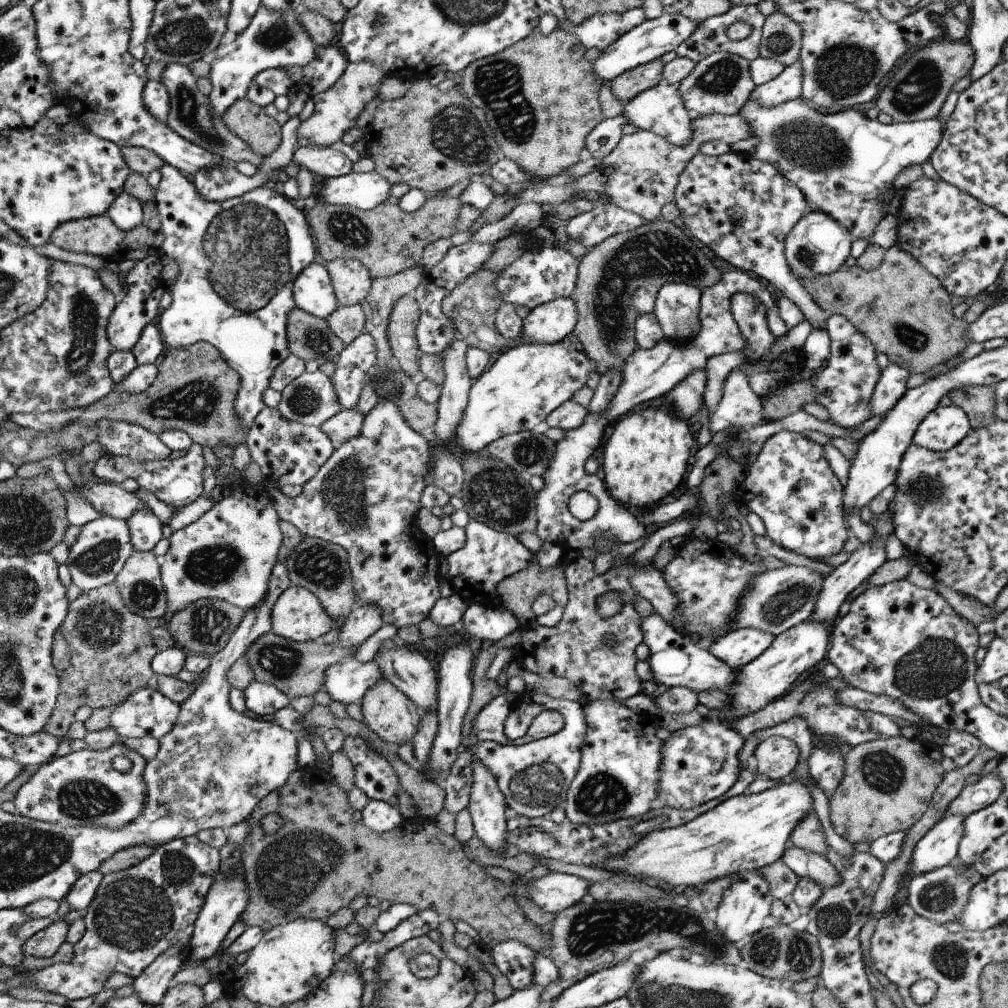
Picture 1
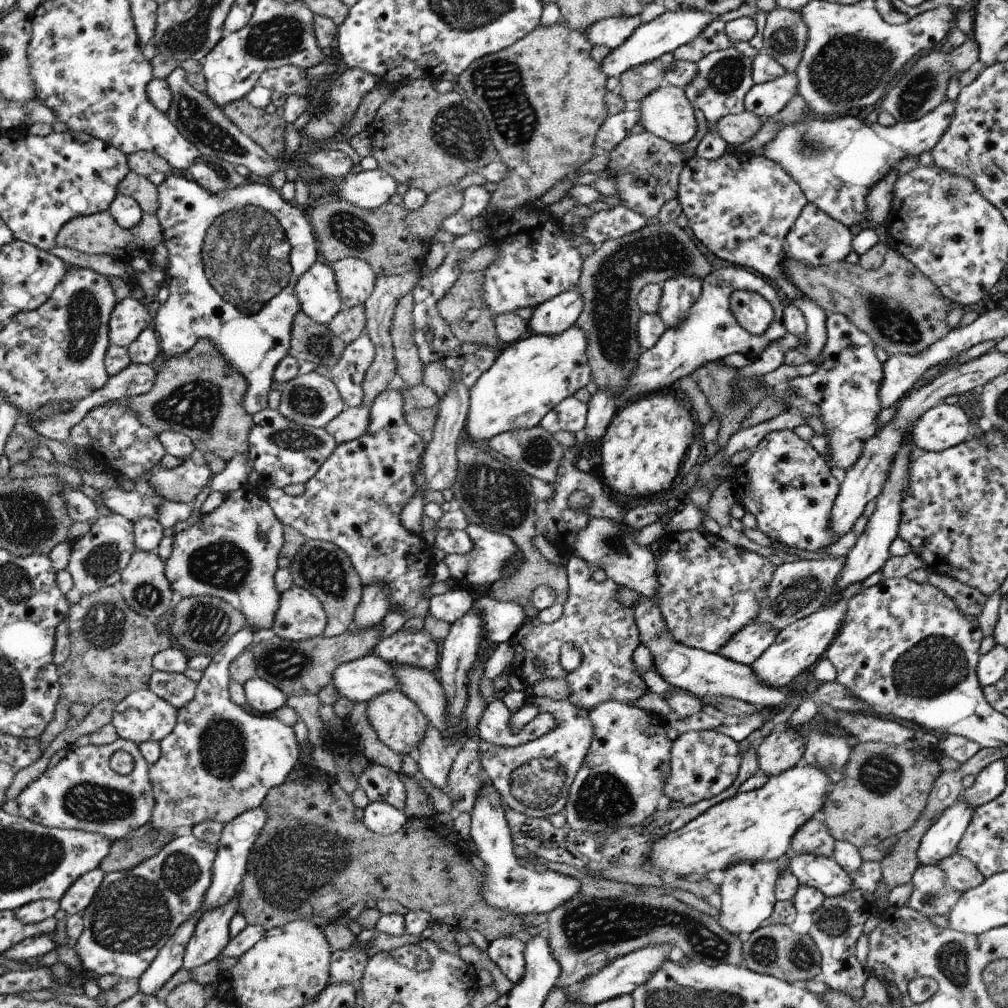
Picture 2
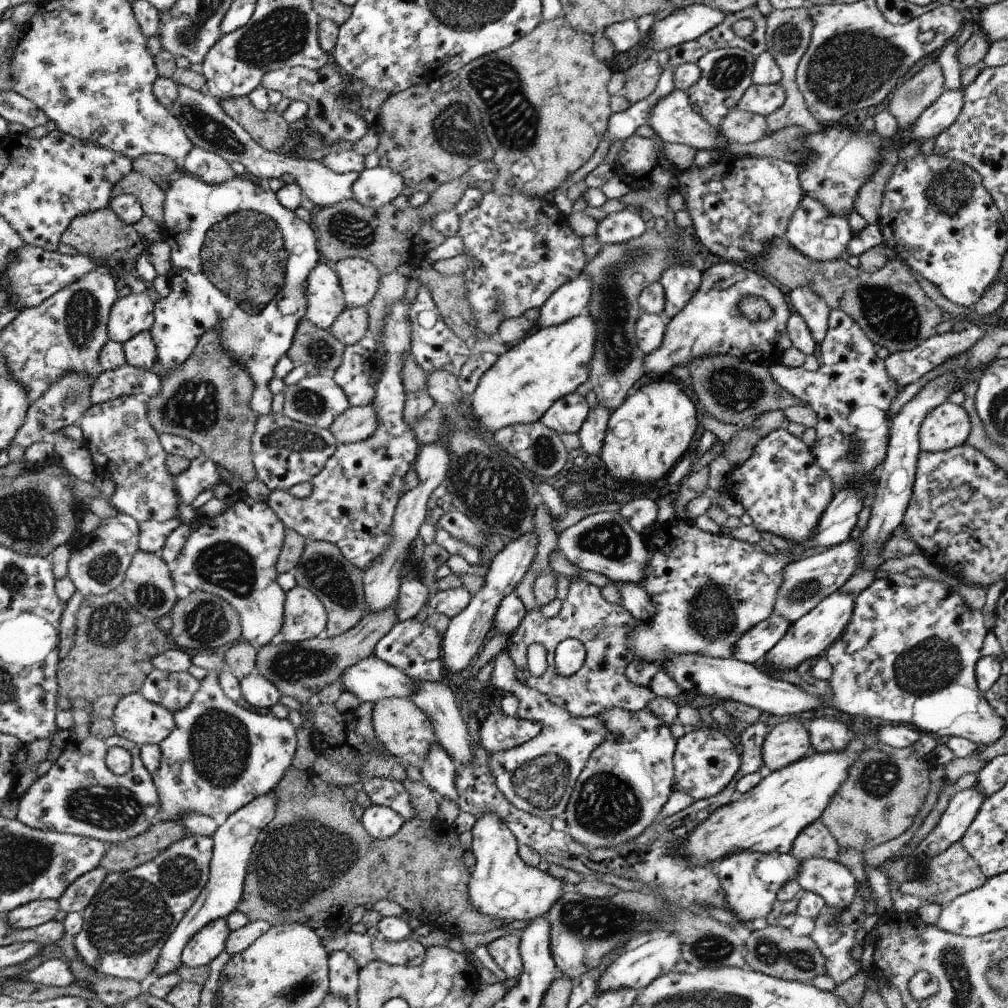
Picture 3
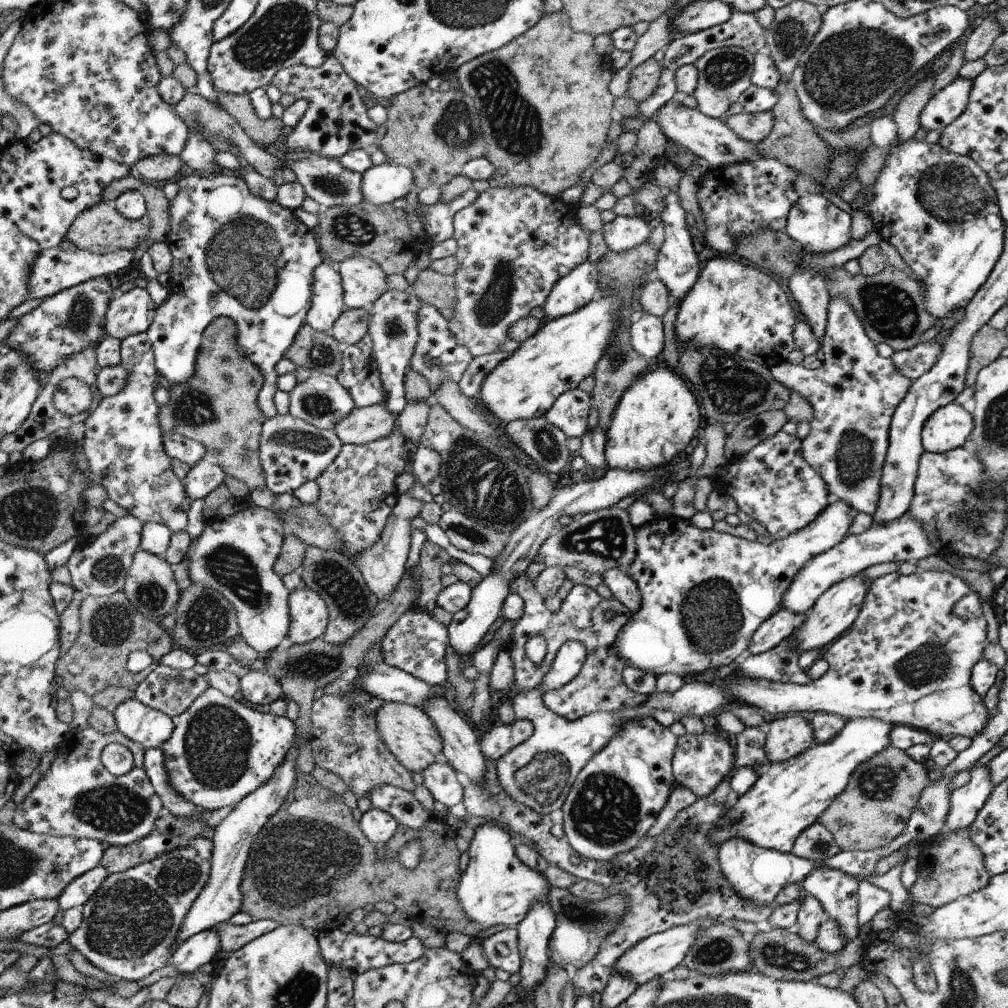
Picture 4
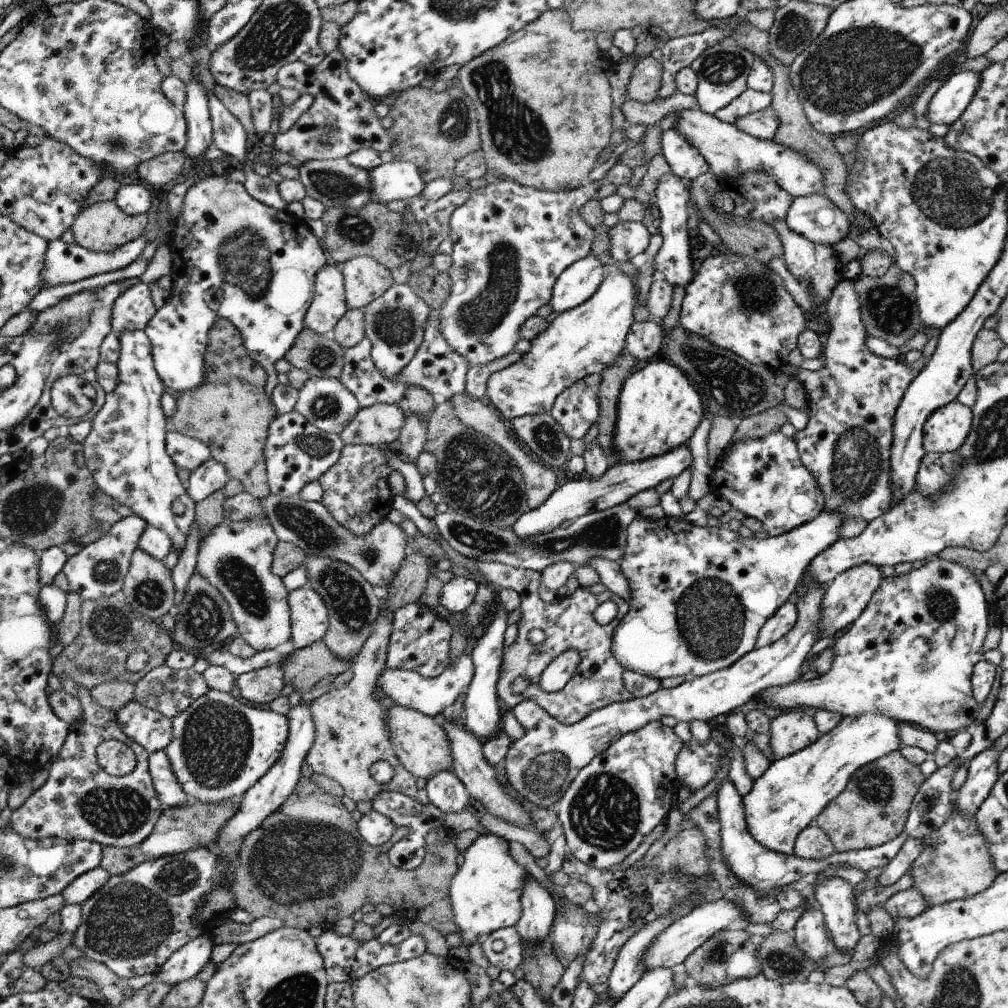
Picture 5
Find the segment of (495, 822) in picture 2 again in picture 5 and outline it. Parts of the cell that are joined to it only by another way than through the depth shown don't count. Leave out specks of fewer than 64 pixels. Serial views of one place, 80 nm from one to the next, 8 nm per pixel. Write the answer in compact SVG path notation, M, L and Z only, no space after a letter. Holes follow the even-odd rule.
M491 833L481 834L465 851L464 864L451 879L448 896L452 902L454 923L468 947L496 930L515 927L523 917L523 889L529 873L514 862L508 852L508 839Z

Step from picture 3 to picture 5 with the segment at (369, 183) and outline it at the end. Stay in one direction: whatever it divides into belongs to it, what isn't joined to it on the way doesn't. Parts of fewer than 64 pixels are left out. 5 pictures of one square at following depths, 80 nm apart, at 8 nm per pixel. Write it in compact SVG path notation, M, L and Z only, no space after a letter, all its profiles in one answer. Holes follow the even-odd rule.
M393 161L388 164L378 166L371 171L373 175L372 192L376 196L375 202L388 203L393 200L411 200L414 197L422 197L422 193L427 188L427 183L423 178L420 168L414 162Z

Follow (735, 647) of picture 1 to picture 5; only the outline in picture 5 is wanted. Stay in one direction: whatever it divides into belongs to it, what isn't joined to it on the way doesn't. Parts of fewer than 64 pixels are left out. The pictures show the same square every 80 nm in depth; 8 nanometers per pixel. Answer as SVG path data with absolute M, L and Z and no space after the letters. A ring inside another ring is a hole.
M789 600L784 602L776 613L768 618L768 621L760 630L758 640L756 640L756 648L769 646L772 642L776 642L792 630L792 626L798 621L798 612L795 602Z

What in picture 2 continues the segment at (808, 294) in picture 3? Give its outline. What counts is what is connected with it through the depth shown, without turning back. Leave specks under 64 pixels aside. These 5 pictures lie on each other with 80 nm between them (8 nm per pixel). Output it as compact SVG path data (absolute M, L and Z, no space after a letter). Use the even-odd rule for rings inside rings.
M804 294L792 303L804 313L807 322L807 341L803 352L808 357L809 362L818 364L822 359L821 354L827 341L826 319L828 314Z

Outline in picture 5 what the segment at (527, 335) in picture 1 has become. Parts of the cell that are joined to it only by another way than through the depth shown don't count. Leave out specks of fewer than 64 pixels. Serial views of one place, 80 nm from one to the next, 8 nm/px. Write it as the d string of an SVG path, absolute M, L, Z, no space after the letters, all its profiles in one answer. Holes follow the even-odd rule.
M589 255L575 265L568 266L556 282L555 296L549 302L553 315L567 313L587 302L603 285L603 273L604 264L597 256Z

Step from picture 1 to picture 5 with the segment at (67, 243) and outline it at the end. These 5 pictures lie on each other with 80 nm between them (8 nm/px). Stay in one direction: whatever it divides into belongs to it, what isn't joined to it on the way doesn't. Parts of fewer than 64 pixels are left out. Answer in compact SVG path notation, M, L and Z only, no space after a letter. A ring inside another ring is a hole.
M108 200L84 207L75 219L71 230L75 243L79 246L98 253L108 253L114 252L114 250L121 249L124 245L136 241L136 238L142 236L146 230L146 226L148 226L147 214L139 216L125 214L118 204L112 200Z

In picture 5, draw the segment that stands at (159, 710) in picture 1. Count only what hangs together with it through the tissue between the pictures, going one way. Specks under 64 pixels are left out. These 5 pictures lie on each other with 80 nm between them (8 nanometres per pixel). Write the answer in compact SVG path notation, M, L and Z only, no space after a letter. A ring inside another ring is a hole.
M135 701L128 702L117 712L117 724L150 754L167 749L174 740L171 719Z

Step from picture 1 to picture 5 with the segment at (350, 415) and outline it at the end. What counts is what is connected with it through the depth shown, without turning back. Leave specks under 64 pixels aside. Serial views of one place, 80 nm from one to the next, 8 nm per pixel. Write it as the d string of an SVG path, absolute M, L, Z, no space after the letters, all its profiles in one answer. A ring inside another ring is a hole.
M377 403L362 408L352 418L340 438L348 445L388 445L397 443L406 415L397 404Z

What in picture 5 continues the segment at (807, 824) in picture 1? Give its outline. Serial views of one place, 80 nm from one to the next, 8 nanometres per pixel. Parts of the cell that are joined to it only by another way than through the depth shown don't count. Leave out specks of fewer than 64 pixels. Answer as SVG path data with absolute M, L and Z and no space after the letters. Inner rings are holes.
M815 822L800 832L796 838L794 855L804 859L824 859L834 855L835 847L830 838Z

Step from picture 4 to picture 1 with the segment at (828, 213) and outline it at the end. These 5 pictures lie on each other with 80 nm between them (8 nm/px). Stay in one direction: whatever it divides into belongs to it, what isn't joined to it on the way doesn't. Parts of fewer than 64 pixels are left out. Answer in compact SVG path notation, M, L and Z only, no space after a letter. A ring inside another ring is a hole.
M809 210L786 235L784 254L790 270L803 281L835 273L850 256L851 246L852 238L848 229L828 214Z

